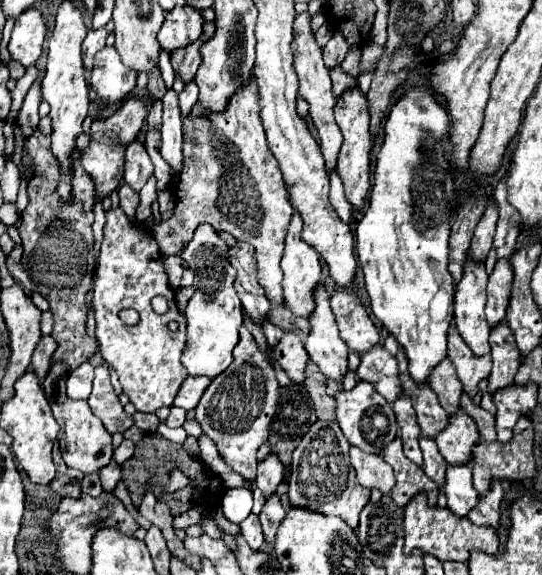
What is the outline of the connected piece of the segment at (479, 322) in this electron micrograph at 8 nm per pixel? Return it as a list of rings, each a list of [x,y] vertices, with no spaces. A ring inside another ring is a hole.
[[[467,256],[463,278],[461,282],[457,282],[455,288],[455,324],[467,346],[477,356],[489,352],[489,324],[485,322],[485,286],[485,262],[477,262]]]

